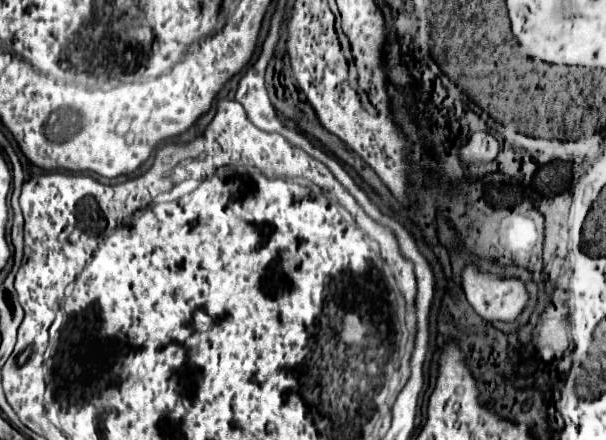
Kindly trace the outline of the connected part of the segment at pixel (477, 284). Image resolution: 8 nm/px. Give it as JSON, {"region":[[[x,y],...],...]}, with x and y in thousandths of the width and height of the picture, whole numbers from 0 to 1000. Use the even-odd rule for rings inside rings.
{"region":[[[771,600],[761,618],[761,632],[774,691],[784,700],[790,718],[797,718],[807,732],[850,732],[873,686],[866,641],[856,632],[827,632],[817,623],[804,623],[787,600]]]}

